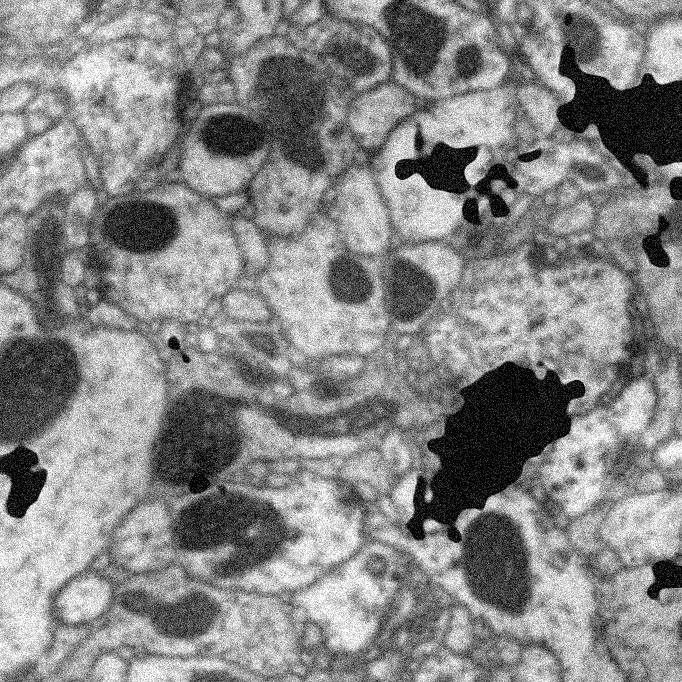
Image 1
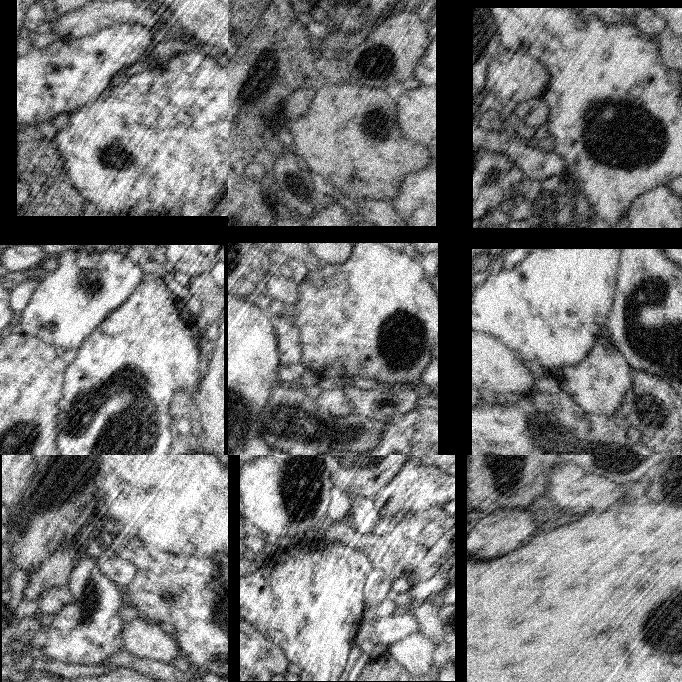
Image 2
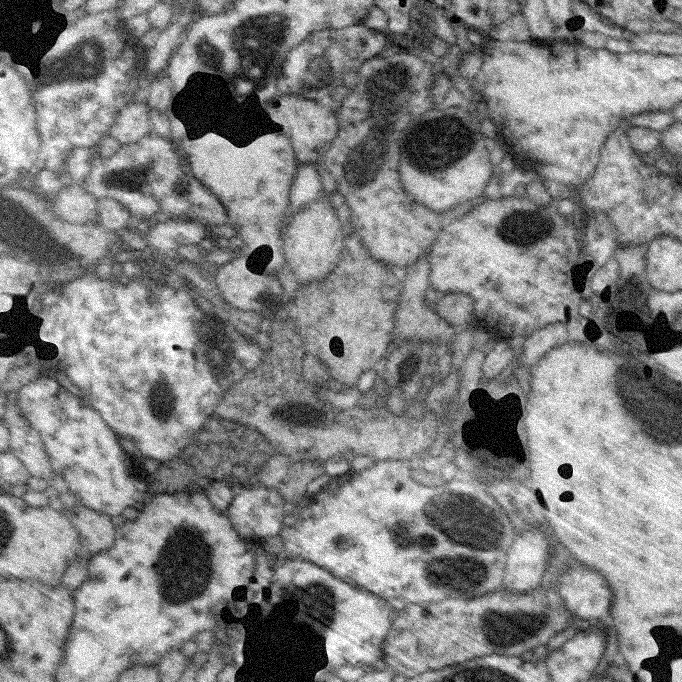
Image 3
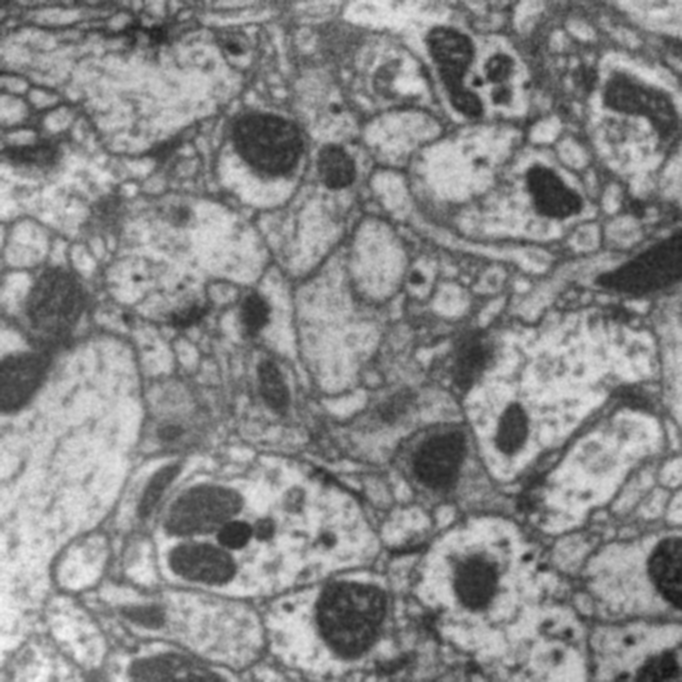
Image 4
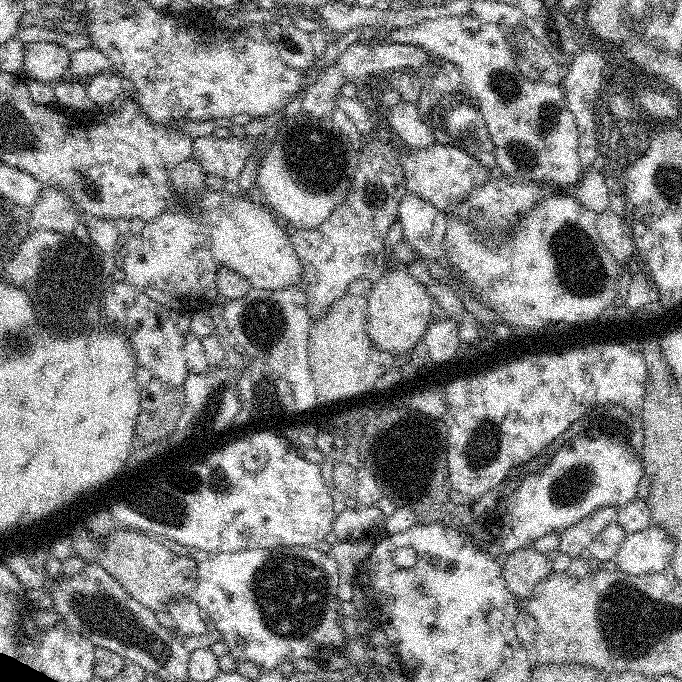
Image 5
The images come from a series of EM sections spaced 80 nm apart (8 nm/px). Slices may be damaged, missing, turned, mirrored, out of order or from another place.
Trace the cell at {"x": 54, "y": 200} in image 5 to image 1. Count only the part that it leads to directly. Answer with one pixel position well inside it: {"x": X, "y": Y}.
{"x": 6, "y": 246}

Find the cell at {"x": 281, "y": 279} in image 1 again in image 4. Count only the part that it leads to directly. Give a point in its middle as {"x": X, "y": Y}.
{"x": 338, "y": 336}

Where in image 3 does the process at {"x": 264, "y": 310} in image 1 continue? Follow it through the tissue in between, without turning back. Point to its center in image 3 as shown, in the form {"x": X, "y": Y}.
{"x": 457, "y": 308}

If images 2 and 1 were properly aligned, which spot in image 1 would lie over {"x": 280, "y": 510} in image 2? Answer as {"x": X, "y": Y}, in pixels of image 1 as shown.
{"x": 212, "y": 157}

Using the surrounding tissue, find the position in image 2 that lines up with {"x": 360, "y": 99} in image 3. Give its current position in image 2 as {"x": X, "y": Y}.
{"x": 613, "y": 442}

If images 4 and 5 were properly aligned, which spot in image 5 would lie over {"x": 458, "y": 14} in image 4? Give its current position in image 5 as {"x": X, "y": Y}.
{"x": 518, "y": 51}

